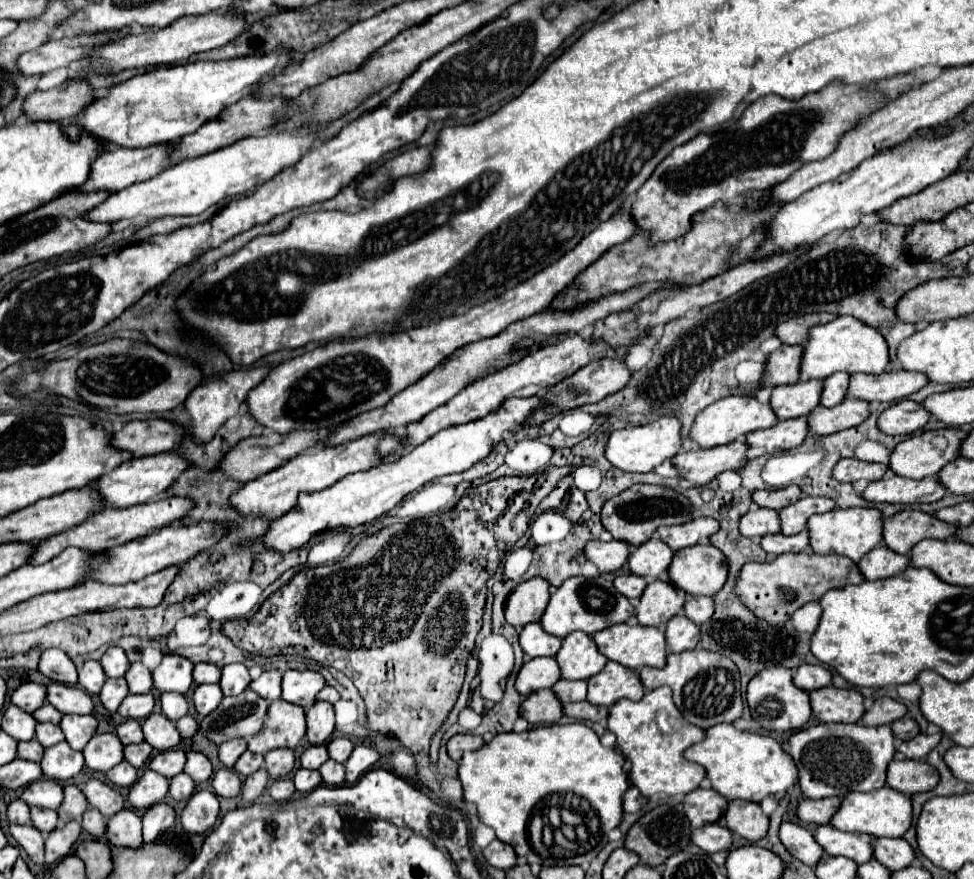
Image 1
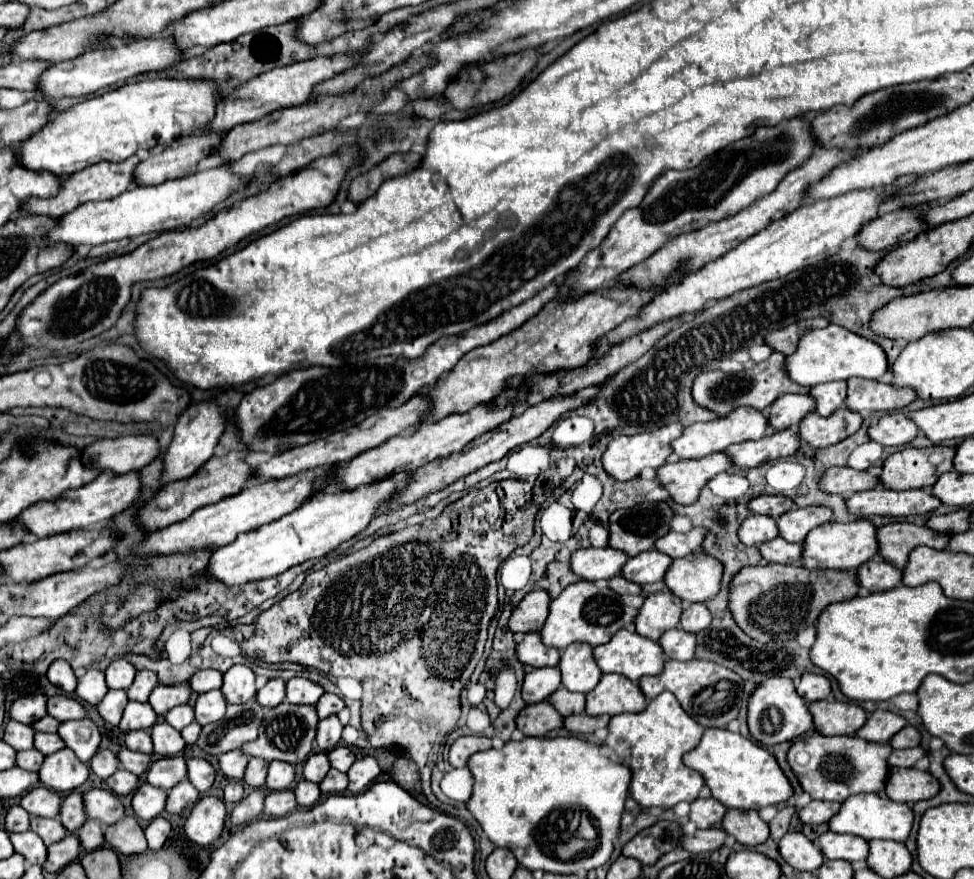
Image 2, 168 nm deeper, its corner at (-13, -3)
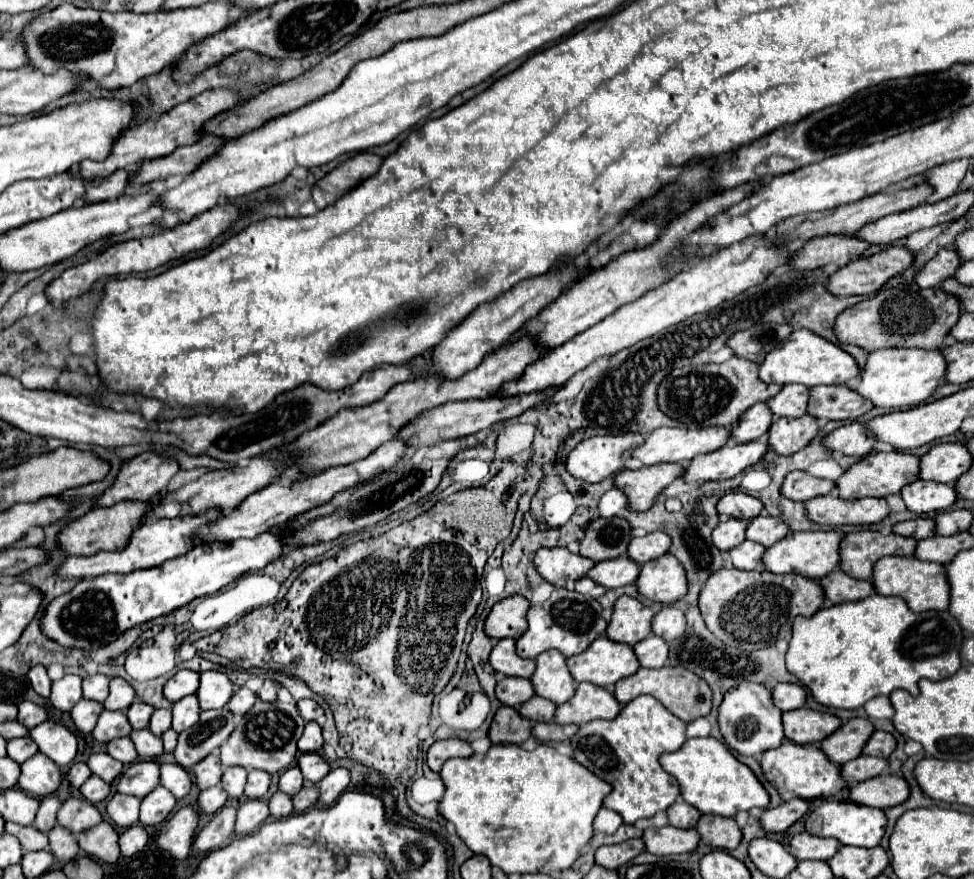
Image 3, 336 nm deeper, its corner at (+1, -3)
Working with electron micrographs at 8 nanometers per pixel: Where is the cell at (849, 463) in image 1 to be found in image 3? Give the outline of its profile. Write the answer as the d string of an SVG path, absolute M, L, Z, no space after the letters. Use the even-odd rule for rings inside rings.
M790 471L780 489L780 493L792 501L808 501L812 497L830 495L834 491L834 481L812 477L806 471Z

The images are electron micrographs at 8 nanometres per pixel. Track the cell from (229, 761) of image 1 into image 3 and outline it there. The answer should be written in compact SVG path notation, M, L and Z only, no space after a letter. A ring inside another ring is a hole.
M208 755L208 757L202 759L200 763L196 763L196 765L192 767L192 771L194 771L194 775L196 775L196 785L200 787L200 791L218 785L218 783L220 783L220 777L222 777L220 759L214 757L214 755Z

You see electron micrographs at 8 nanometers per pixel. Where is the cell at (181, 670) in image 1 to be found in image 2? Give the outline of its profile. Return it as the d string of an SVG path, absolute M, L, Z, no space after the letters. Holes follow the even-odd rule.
M184 681L178 685L158 685L158 687L154 687L148 703L154 707L154 711L158 715L166 715L172 707L188 703L190 693L192 693L190 681Z

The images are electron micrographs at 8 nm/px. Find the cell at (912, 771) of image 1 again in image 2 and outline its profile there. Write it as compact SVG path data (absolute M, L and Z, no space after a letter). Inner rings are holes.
M912 767L892 769L886 781L886 795L898 803L916 803L930 799L940 791L938 779L930 771L918 771Z

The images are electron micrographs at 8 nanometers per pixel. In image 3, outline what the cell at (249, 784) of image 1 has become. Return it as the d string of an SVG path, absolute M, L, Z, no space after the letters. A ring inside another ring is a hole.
M224 807L220 813L212 817L212 821L196 835L194 845L192 845L192 855L202 855L208 851L216 851L226 845L234 831L234 821L236 821L236 809L234 807Z

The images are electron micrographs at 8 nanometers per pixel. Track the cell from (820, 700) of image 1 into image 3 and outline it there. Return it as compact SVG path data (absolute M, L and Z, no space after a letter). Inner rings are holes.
M808 707L782 713L782 725L786 739L798 745L820 743L840 727L840 719L830 713L812 711Z

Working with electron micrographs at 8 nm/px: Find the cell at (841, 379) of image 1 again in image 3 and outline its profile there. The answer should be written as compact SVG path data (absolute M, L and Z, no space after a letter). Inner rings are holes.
M784 385L780 393L766 401L774 419L780 417L802 417L806 413L808 387L804 385Z

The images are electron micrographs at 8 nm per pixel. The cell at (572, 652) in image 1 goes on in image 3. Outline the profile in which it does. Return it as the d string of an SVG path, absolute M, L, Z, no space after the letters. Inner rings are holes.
M546 651L536 657L536 671L530 677L534 693L560 705L566 703L576 691L576 681L572 679L564 655L558 651Z

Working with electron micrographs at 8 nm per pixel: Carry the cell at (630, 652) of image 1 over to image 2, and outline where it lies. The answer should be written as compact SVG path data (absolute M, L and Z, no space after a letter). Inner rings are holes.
M620 629L606 645L598 645L596 663L602 673L622 673L638 681L644 675L658 675L666 659L656 641Z

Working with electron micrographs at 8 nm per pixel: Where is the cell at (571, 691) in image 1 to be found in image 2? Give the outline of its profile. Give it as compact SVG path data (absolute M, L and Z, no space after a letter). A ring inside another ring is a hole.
M560 687L560 689L554 691L552 697L548 697L548 701L558 709L558 713L562 713L562 717L568 717L572 713L584 711L586 695L584 693L570 693L568 689Z

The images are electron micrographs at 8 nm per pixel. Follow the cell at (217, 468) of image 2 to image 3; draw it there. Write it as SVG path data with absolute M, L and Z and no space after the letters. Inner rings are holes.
M122 501L116 503L112 507L94 507L90 509L86 515L82 515L80 519L70 521L56 537L58 547L66 553L66 555L76 555L76 557L90 557L94 553L100 551L108 551L108 549L124 549L124 545L128 543L134 527L142 521L142 517L146 515L146 511L150 509L152 503L132 503L132 501Z

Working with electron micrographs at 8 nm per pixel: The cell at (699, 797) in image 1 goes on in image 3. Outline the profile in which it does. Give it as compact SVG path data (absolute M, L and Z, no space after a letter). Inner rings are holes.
M676 801L674 805L670 805L666 815L668 815L670 825L678 827L678 829L692 829L700 819L700 813L684 801Z

